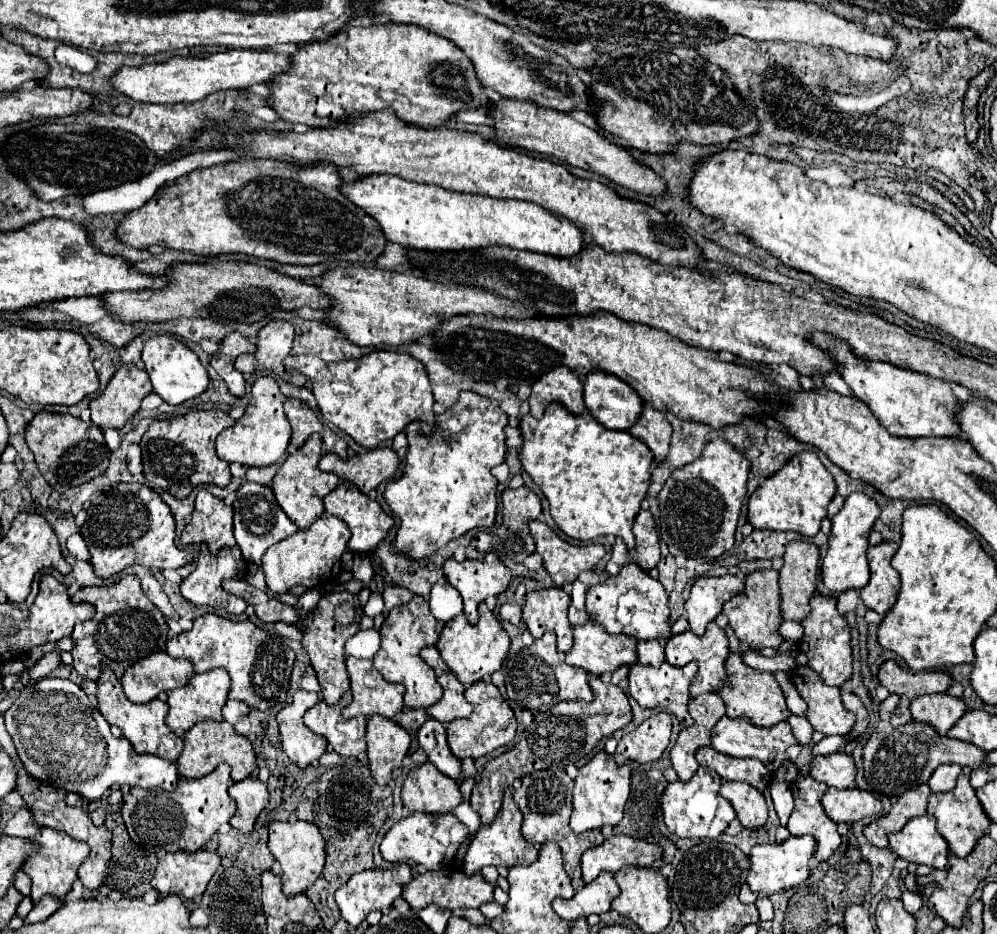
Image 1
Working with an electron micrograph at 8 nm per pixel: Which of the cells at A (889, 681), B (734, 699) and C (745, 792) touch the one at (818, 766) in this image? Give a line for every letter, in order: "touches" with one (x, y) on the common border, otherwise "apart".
A: apart
B: apart
C: apart

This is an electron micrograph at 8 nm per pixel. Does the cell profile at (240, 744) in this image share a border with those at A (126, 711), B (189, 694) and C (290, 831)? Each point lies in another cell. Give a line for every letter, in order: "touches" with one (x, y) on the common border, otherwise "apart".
A: touches (181, 750)
B: touches (200, 721)
C: apart

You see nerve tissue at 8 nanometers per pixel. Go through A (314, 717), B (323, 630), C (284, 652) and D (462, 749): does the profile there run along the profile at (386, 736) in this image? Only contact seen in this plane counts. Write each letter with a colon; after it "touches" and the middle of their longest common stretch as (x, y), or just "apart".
A: touches (364, 734)
B: apart
C: apart
D: apart

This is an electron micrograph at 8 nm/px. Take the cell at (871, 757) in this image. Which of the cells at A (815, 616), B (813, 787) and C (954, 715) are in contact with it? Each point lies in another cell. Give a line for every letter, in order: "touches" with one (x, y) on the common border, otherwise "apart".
A: apart
B: apart
C: touches (929, 726)

